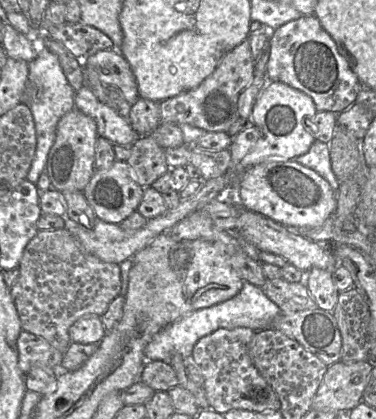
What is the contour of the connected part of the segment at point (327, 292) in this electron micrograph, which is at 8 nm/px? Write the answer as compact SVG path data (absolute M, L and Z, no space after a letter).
M312 268L307 272L306 284L318 308L333 312L340 292L332 280L332 271Z

